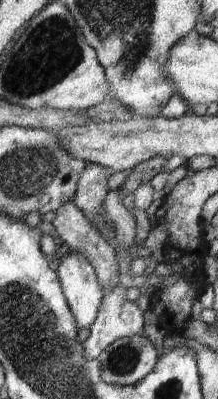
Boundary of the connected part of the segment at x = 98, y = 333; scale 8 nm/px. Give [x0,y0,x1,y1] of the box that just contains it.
[82,285,144,359]

